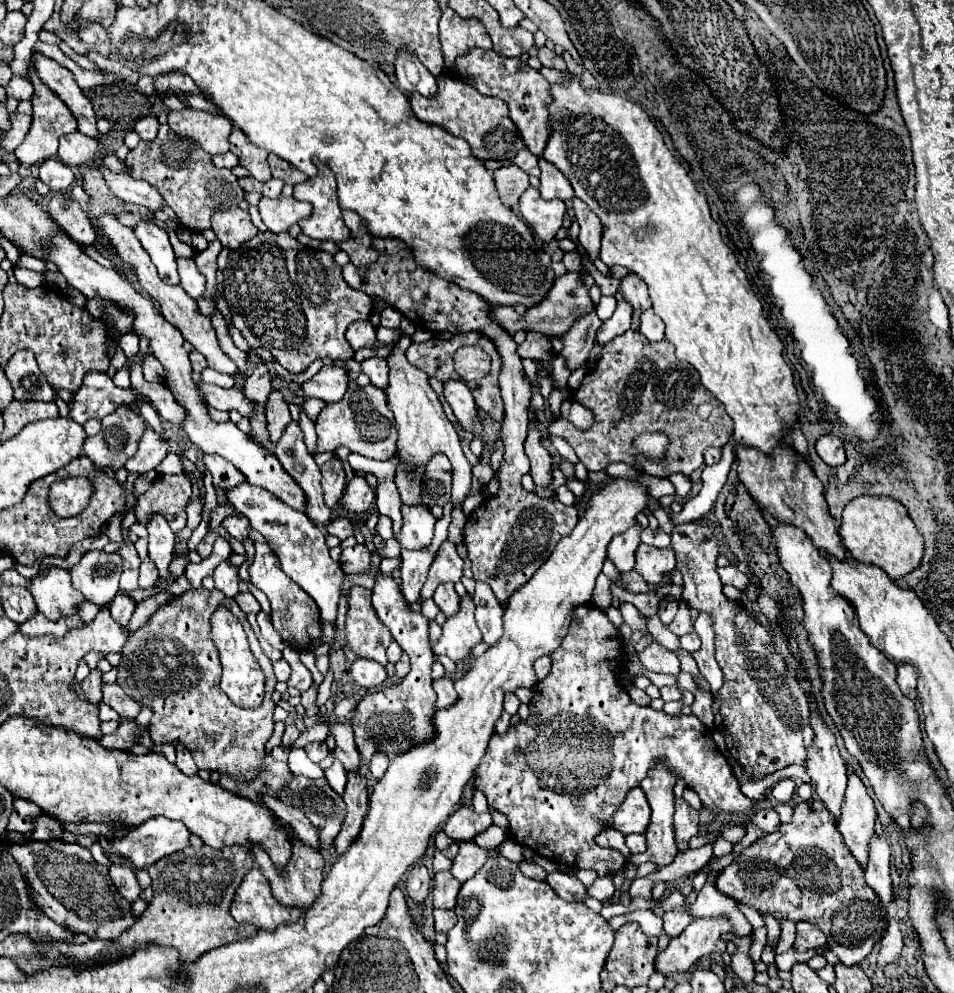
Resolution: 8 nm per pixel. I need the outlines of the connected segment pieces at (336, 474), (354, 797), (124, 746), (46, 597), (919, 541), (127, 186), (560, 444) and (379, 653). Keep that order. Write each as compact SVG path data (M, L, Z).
M331 459L325 465L321 465L321 485L323 485L323 493L325 493L325 505L329 509L337 507L341 495L343 495L343 487L345 487L345 471L339 459Z
M349 773L349 781L343 793L343 801L347 803L347 817L343 821L341 833L335 839L335 851L339 855L343 855L347 847L351 847L351 841L359 837L359 831L363 827L363 819L369 809L369 795L365 789L365 781L367 779L363 775Z
M119 719L119 727L115 733L97 739L99 745L105 749L119 749L119 751L129 751L135 745L141 745L141 735L147 733L145 727L141 727L135 719Z
M51 567L45 577L33 577L29 591L37 609L51 621L79 615L81 603L87 601L83 599L83 593L71 585L69 571L61 567Z
M861 495L849 501L843 509L839 535L845 549L861 563L879 565L891 579L911 573L923 557L923 535L911 521L907 509L891 497Z
M105 165L101 169L103 169L103 177L107 181L107 187L115 197L119 197L123 201L143 205L149 211L159 211L161 209L163 197L159 195L159 191L155 187L151 187L145 181L137 181L137 179L133 179L129 175L105 169Z
M550 436L550 440L554 445L554 449L559 455L561 455L561 457L571 457L571 459L575 459L575 461L577 461L575 451L571 449L571 445L569 445L569 443L567 443L562 437Z
M365 587L351 589L345 631L347 631L345 647L351 647L357 653L357 657L373 659L381 665L387 665L385 649L393 639L389 629L377 619L371 607L371 591L367 591Z

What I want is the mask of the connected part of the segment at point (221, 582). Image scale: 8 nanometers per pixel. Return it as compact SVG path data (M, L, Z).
M221 561L213 571L215 587L223 591L227 597L235 597L239 593L239 567L231 565L231 561Z

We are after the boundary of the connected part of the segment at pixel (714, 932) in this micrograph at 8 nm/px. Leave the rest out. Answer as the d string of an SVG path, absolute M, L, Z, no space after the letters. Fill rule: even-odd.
M723 915L693 919L691 925L687 925L679 937L673 937L667 949L657 955L655 969L665 975L687 971L699 957L723 951L723 933L733 933L733 925Z

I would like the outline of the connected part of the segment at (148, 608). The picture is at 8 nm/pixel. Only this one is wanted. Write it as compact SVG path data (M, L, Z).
M157 593L155 597L149 597L149 599L143 599L141 603L137 603L137 609L135 609L135 613L133 613L133 617L131 617L131 621L129 621L129 625L125 629L135 631L135 629L143 627L143 623L147 619L151 619L155 615L155 611L161 609L163 603L171 601L173 597L175 595L171 595L171 593Z

